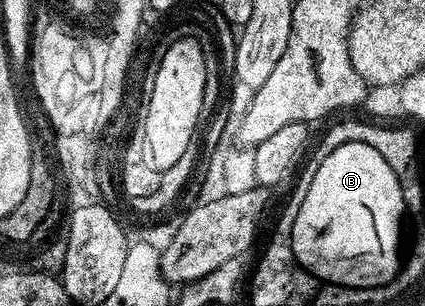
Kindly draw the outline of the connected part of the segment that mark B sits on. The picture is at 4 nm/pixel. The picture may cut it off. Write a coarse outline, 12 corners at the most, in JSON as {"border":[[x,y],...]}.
{"border":[[341,141],[315,166],[292,250],[324,283],[379,289],[402,264],[390,163]]}

